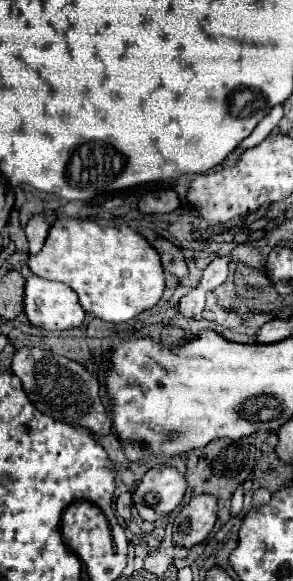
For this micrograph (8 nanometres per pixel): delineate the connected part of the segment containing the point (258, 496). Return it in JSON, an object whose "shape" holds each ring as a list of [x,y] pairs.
{"shape":[[[258,487],[258,489],[254,489],[254,493],[252,493],[252,509],[256,509],[256,507],[268,503],[270,497],[272,497],[272,493],[270,493],[266,487]]]}

